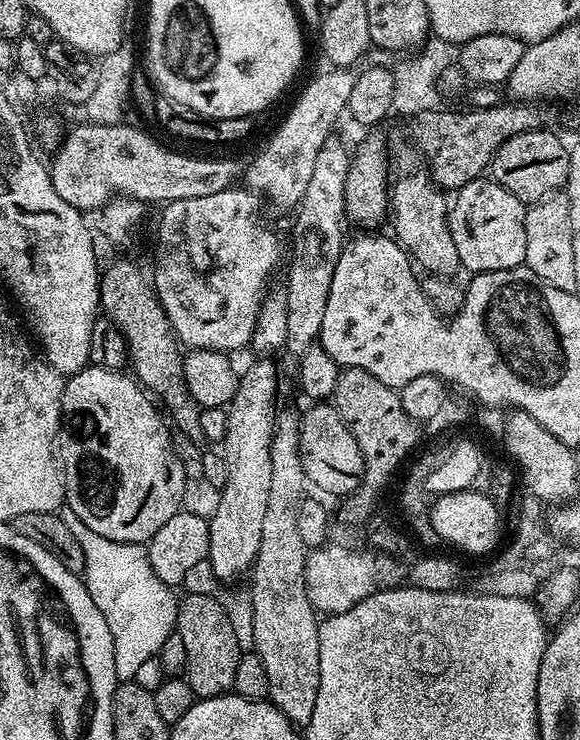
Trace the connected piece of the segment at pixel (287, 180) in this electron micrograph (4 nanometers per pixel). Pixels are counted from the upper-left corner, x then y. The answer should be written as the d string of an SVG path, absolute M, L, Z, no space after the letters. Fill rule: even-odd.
M333 67L331 70L327 70L328 72L324 72L321 76L316 76L312 81L309 82L308 85L305 86L304 89L300 92L300 97L297 98L296 101L292 104L292 109L288 112L288 117L285 118L284 121L280 124L280 129L277 130L276 133L273 134L272 137L268 140L268 145L265 146L264 149L261 150L260 153L257 154L256 157L252 160L252 165L249 168L246 168L246 176L248 172L248 181L246 181L247 187L251 189L251 191L259 194L265 201L268 200L272 204L277 204L280 208L288 208L291 209L293 206L299 204L300 199L302 198L302 194L306 190L306 182L310 182L310 174L314 174L314 161L318 159L318 150L322 150L322 146L325 142L330 139L333 135L332 127L335 126L336 123L340 120L340 115L344 116L346 109L348 107L348 99L350 98L350 92L353 90L357 78L357 73L355 71L349 70L347 68L338 68Z

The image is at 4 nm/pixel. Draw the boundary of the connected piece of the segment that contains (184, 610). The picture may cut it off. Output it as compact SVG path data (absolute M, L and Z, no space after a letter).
M185 593L176 607L176 634L185 643L187 670L184 678L194 690L197 699L216 697L229 693L234 682L235 671L238 670L238 658L242 655L242 649L238 646L237 634L233 623L230 622L227 607L220 604L215 595Z

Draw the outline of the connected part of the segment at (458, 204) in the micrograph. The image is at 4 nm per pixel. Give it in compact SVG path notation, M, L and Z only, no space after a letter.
M479 178L466 182L454 197L456 201L451 201L447 214L450 235L454 238L455 249L458 250L461 269L464 272L468 271L468 274L475 274L521 267L526 258L526 222L524 221L526 205L518 198L514 198L510 190L506 190L491 178Z

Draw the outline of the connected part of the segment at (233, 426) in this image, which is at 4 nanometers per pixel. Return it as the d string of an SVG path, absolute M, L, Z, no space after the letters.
M268 358L257 359L249 366L248 369L243 369L242 375L238 386L234 390L234 398L226 406L228 414L228 421L226 422L226 434L222 441L222 455L226 462L226 470L230 470L230 478L227 484L220 489L220 497L218 498L218 508L214 511L214 514L208 520L208 529L210 530L210 546L208 547L207 561L212 565L212 569L216 574L217 581L224 582L224 580L236 580L240 575L247 573L251 569L255 562L255 556L258 554L259 543L262 540L262 522L265 521L266 502L269 501L270 491L270 476L271 476L271 440L272 435L275 434L276 414L278 411L278 403L276 404L276 370L278 374L278 368L272 365L273 361Z

